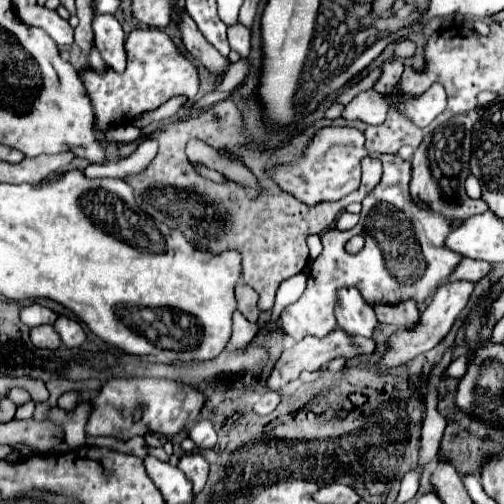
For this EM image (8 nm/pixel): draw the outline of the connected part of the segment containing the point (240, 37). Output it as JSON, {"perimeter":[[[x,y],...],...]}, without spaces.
{"perimeter":[[[237,22],[227,28],[227,36],[229,36],[231,50],[239,52],[239,56],[245,58],[249,54],[249,30]]]}

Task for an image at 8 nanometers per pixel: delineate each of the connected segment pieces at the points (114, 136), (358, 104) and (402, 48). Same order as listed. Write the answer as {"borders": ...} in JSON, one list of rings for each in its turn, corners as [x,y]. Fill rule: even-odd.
{"borders":[[[[129,124],[129,126],[117,126],[117,128],[105,130],[105,140],[107,140],[109,144],[113,144],[113,142],[125,144],[125,142],[135,140],[139,134],[141,134],[141,130],[139,130],[135,124]]],[[[369,90],[361,92],[353,102],[345,106],[345,120],[361,120],[365,124],[383,124],[389,112],[389,102],[383,94]]],[[[401,40],[395,48],[397,58],[411,58],[411,56],[415,56],[415,52],[417,52],[417,46],[411,40]]]]}

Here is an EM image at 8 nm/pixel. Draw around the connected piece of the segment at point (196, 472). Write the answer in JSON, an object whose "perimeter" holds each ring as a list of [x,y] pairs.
{"perimeter":[[[185,454],[179,460],[179,468],[193,482],[195,494],[199,494],[207,482],[207,476],[209,476],[209,462],[201,454]]]}

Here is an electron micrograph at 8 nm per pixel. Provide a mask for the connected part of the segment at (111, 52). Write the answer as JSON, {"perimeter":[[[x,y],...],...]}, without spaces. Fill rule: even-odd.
{"perimeter":[[[95,14],[93,18],[95,46],[107,66],[121,72],[125,70],[125,32],[113,14]]]}

